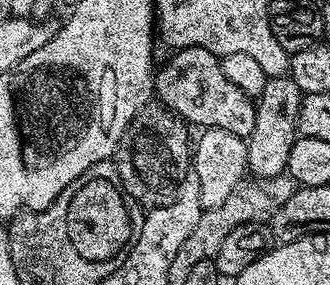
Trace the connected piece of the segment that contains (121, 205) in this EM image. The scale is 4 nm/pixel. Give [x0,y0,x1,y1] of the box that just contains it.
[66,177,134,264]

